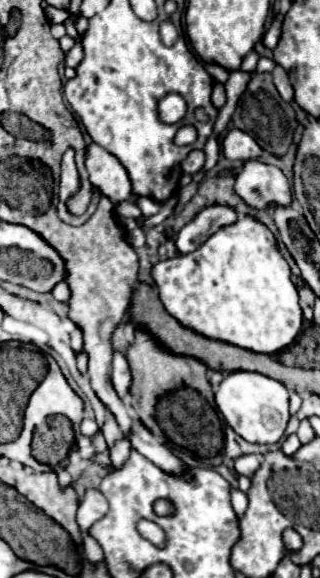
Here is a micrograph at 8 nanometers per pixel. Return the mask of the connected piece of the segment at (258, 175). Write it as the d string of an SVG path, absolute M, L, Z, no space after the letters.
M256 159L246 161L236 175L234 193L252 209L268 209L270 205L284 207L292 203L286 175L278 167Z

